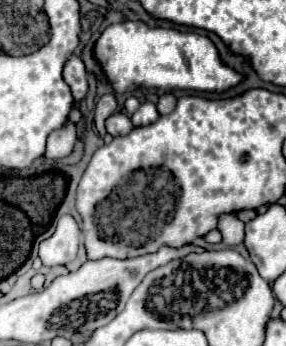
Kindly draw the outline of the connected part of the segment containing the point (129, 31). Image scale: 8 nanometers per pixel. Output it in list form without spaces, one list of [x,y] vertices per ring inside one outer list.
[[[122,21],[110,25],[96,41],[94,55],[104,67],[106,77],[116,93],[124,93],[136,87],[224,93],[244,79],[242,73],[220,61],[216,45],[206,35],[166,27],[148,27],[142,21]]]

